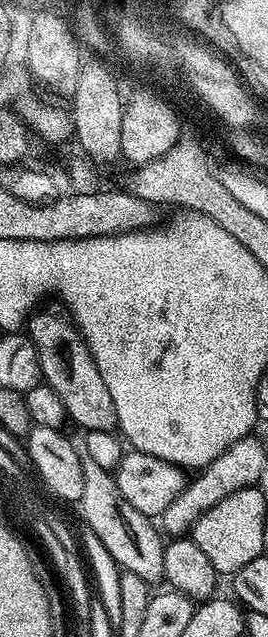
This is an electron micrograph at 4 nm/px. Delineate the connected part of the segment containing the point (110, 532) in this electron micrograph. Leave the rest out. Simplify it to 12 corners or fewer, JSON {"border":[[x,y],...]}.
{"border":[[81,455],[81,518],[122,571],[163,579],[163,534]]}

